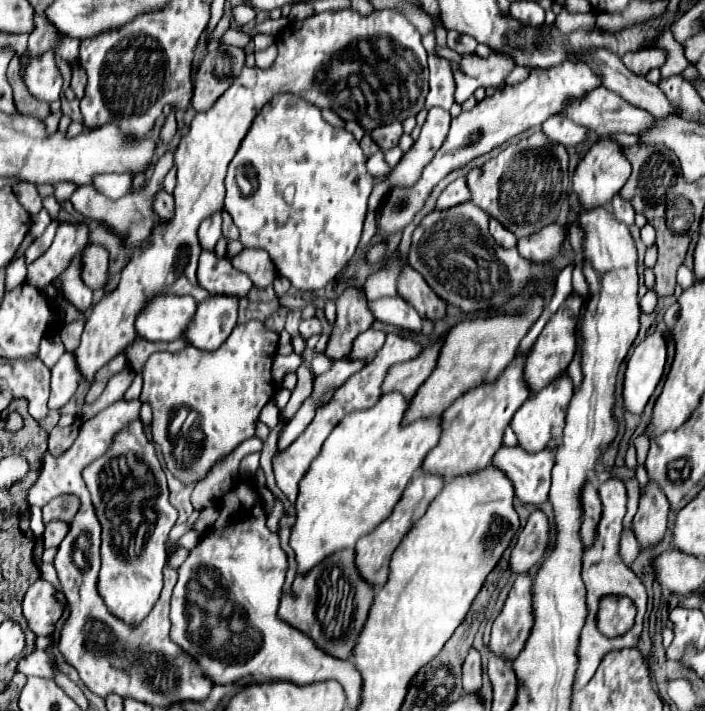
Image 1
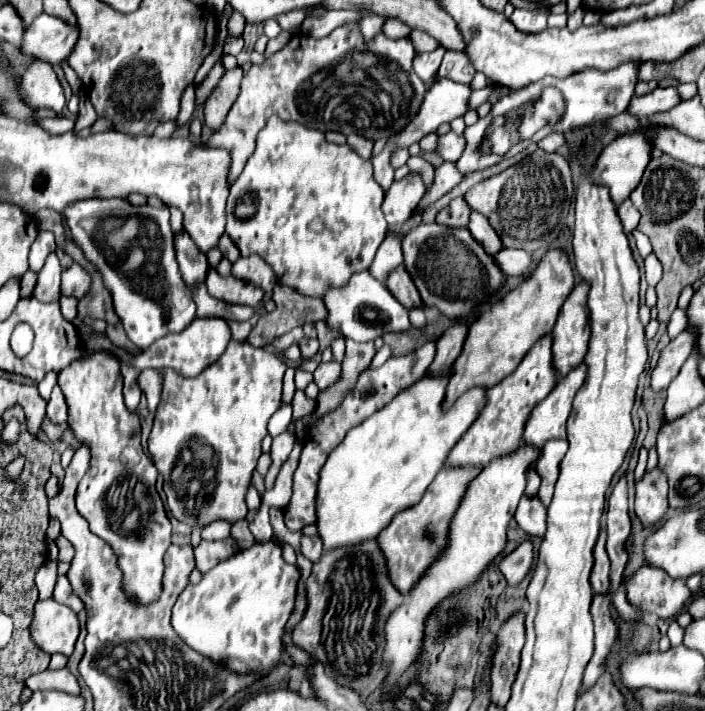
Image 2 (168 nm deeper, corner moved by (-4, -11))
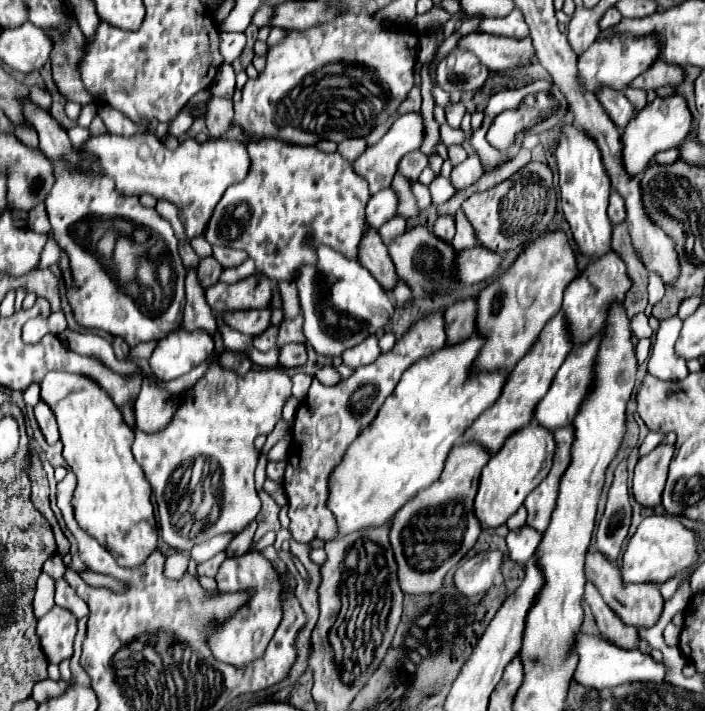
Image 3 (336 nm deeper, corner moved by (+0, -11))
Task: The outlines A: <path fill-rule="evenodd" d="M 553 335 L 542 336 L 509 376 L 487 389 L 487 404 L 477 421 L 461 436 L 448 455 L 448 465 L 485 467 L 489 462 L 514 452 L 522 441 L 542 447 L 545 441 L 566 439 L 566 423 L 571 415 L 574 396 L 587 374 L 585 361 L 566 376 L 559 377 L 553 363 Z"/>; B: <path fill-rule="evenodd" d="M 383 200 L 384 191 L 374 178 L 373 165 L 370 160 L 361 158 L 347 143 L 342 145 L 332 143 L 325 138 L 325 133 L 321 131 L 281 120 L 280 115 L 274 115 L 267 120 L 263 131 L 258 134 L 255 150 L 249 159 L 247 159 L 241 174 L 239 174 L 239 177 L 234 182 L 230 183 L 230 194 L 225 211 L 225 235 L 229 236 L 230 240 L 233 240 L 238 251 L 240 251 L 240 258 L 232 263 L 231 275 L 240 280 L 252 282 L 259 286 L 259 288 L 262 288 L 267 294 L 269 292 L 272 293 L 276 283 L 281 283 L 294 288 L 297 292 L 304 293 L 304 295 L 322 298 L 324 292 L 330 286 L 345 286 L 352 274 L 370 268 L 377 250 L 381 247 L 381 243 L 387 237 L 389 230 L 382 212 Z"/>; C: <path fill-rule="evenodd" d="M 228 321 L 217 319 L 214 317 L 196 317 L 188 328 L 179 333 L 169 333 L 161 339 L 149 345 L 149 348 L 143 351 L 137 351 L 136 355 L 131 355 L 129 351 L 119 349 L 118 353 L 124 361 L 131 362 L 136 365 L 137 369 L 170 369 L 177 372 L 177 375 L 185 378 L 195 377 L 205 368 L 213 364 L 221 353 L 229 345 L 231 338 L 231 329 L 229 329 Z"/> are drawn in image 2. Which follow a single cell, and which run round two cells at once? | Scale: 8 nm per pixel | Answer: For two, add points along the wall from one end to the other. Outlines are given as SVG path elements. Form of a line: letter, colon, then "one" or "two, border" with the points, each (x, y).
A: two, border (559, 377), (548, 394), (532, 409), (526, 419), (522, 432), (524, 440)
B: two, border (240, 257), (251, 254), (258, 255), (270, 267), (278, 282)
C: one

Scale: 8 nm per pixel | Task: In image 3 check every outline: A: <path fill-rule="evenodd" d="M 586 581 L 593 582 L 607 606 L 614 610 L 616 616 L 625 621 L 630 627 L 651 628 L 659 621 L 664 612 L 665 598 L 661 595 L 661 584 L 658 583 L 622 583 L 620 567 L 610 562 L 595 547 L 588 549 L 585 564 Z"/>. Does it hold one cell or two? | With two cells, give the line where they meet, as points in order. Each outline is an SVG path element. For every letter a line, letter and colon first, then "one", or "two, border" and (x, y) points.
A: one

